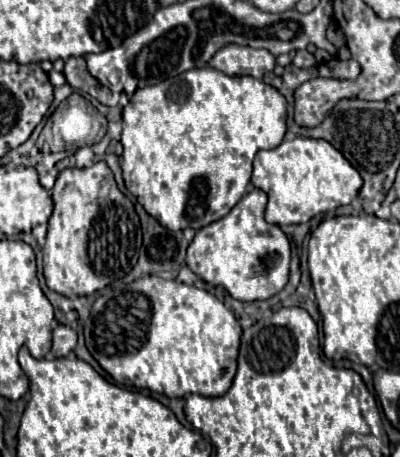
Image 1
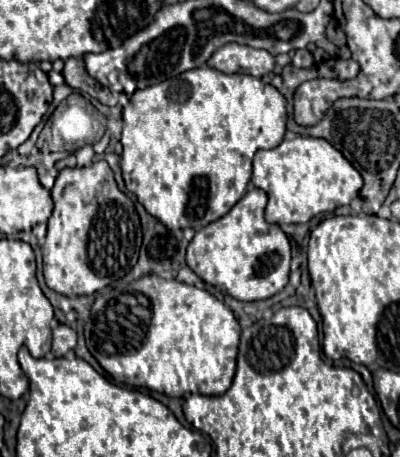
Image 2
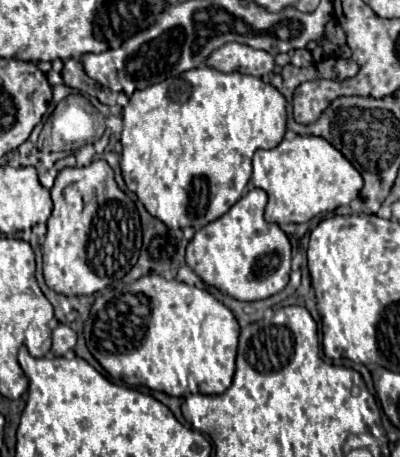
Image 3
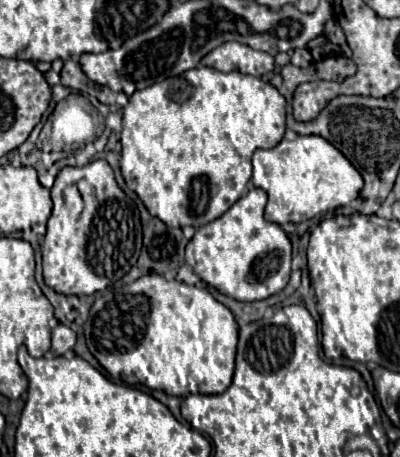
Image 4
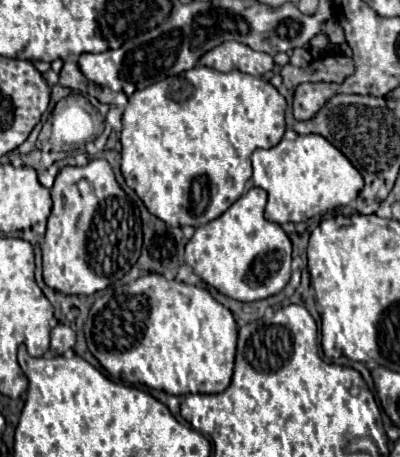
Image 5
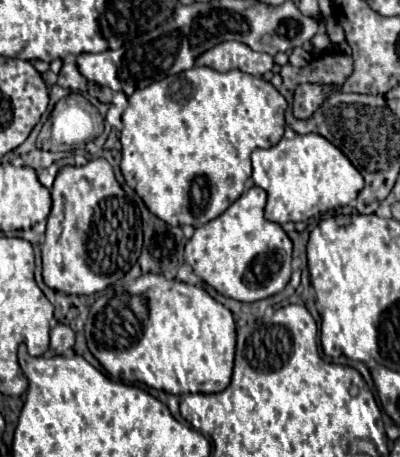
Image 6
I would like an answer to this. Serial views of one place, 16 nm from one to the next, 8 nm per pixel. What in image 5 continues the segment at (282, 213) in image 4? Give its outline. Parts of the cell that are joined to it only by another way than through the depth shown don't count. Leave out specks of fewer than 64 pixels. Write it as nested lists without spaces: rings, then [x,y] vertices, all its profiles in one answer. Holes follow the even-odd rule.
[[[318,134],[296,136],[294,140],[282,138],[268,150],[254,150],[252,168],[254,184],[268,194],[264,216],[276,224],[306,222],[316,214],[346,206],[356,200],[364,186],[360,172],[350,164],[350,160]]]

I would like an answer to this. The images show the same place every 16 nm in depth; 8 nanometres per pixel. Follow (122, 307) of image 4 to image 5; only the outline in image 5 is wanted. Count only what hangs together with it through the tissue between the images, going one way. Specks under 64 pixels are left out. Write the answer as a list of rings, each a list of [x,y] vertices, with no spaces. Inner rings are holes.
[[[144,274],[128,286],[104,290],[90,308],[84,336],[88,350],[116,382],[148,386],[180,396],[188,392],[218,394],[224,392],[232,380],[238,336],[232,312],[216,302],[208,290],[178,280],[166,280],[162,274]]]

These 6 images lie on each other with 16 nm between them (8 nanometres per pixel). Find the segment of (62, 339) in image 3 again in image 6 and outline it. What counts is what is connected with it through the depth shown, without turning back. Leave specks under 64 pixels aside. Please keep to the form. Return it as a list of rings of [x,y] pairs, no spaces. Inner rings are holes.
[[[56,324],[50,330],[50,352],[52,354],[66,354],[74,346],[74,332],[66,324]]]

